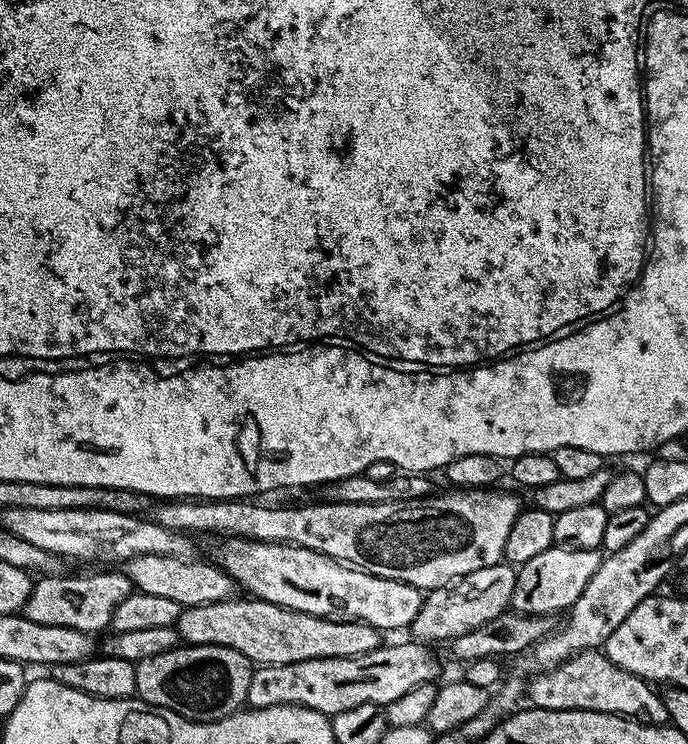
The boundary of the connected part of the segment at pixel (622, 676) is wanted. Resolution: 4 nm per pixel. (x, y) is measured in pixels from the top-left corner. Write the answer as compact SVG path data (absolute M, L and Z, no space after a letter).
M600 650L580 652L577 656L570 657L569 660L563 660L554 668L533 675L531 680L527 685L526 692L529 697L532 695L531 703L538 708L545 708L546 710L594 710L615 716L626 716L630 720L640 721L641 724L667 725L669 723L663 695L649 681L630 674L626 670L622 670L622 666L610 662L610 658Z

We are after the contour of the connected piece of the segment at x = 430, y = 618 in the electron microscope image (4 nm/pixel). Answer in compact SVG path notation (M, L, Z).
M507 562L494 566L486 566L482 570L474 570L474 574L466 574L453 580L445 588L433 588L425 595L422 610L418 610L418 618L410 626L415 639L420 642L428 640L457 640L462 634L498 618L509 611L517 569Z

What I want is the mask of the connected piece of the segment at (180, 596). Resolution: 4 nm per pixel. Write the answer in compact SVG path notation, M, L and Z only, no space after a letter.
M142 554L141 556L135 556L133 560L127 561L123 565L122 571L125 576L131 578L133 585L139 591L146 594L158 594L162 598L171 598L173 602L178 602L181 608L206 606L210 602L231 600L237 595L237 581L232 580L230 574L226 574L219 563L212 562L212 564L207 564L204 560L196 559L181 558L179 556L159 556L158 554Z

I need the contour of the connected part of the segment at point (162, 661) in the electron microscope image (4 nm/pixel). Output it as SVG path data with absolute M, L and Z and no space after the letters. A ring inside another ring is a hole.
M184 644L166 650L162 654L154 654L154 658L146 658L136 665L136 696L152 704L155 708L174 710L174 714L182 714L188 720L221 720L232 712L239 712L245 707L250 678L254 665L238 650L213 644Z

